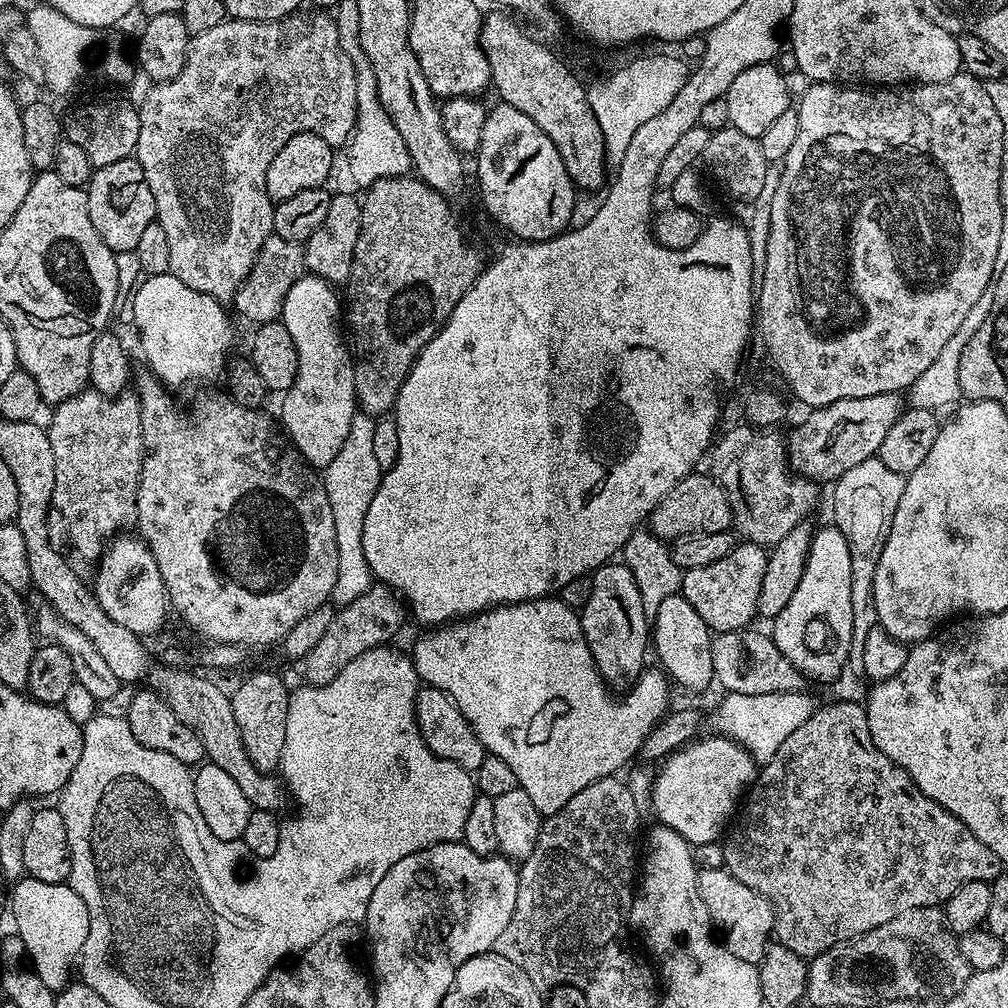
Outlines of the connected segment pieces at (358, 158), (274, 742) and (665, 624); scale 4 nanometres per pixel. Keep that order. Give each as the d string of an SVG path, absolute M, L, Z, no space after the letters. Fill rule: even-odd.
M371 66L356 69L356 129L346 145L348 151L348 172L352 180L361 186L378 182L387 176L403 176L412 168L412 159L398 134L398 126L390 122L390 114L376 96L376 79ZM364 67L364 68L363 68Z
M272 672L252 673L237 686L236 692L231 693L234 722L238 722L238 734L242 736L242 746L246 746L250 762L254 762L254 766L258 766L258 770L263 772L275 773L279 769L282 746L286 746L286 710L289 695L290 688L284 685L283 678L275 676Z
M682 594L666 598L658 608L657 616L650 622L650 644L654 649L654 656L660 659L659 667L675 683L677 680L682 687L689 688L692 692L713 687L712 637L713 633L706 622L702 622L698 610L694 610L694 606L690 606L690 602Z

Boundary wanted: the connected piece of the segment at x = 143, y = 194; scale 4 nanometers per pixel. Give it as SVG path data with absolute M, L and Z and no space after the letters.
M129 158L97 168L88 179L86 191L90 222L94 222L94 230L98 230L102 242L114 253L135 253L146 226L156 218L154 194L150 194L150 182L146 182L142 166L135 158Z

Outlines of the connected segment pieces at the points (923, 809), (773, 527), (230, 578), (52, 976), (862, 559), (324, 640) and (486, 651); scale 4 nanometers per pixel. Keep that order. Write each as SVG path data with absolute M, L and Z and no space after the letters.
M840 700L837 704L821 703L816 712L810 714L810 718L806 718L806 722L802 722L802 726L798 726L798 730L794 730L794 734L790 734L790 738L786 738L782 746L778 746L774 758L770 758L767 764L759 769L747 793L739 820L740 825L727 833L722 844L725 852L724 867L731 876L738 878L738 882L742 882L742 886L750 886L750 890L762 894L762 898L770 902L775 939L782 946L786 946L786 950L794 950L794 954L805 958L822 954L835 944L843 944L845 940L855 940L857 936L898 918L898 914L906 914L915 908L942 906L950 898L950 894L954 894L958 886L966 886L966 882L991 882L1002 874L998 854L994 854L994 850L990 850L986 842L978 842L978 838L974 838L971 830L958 817L950 814L950 810L938 806L938 802L922 794L910 774L906 774L902 766L886 758L886 754L882 754L882 750L874 746L868 733L867 707L863 703L855 704L852 700Z
M751 426L743 427L730 429L721 440L719 437L711 445L712 469L710 469L710 475L722 486L722 490L730 502L735 531L749 544L771 546L782 542L782 538L786 538L786 534L790 534L790 530L794 530L794 526L803 524L809 519L808 515L815 510L816 499L820 496L819 490L816 489L819 487L817 481L808 480L805 476L797 476L789 469L786 440L783 435L779 436L779 431L761 430Z
M137 371L134 376L134 391L140 397L142 414L142 442L144 443L144 461L140 475L140 489L136 499L135 527L141 540L148 544L154 562L158 562L158 574L162 574L164 589L168 592L169 605L197 632L205 636L204 640L218 644L272 644L283 641L294 626L310 610L318 610L329 603L334 581L338 576L338 542L334 539L334 514L330 511L330 498L326 498L324 481L321 473L309 466L300 456L300 452L284 435L283 427L275 415L267 416L267 411L247 408L236 403L227 395L200 396L192 404L192 417L188 424L176 413L176 404L172 401L173 393L160 383L158 376L151 371Z
M29 876L21 877L13 885L12 916L15 933L23 940L27 955L34 954L33 961L50 962L48 981L53 991L65 987L71 979L70 970L85 946L89 933L89 911L71 885L39 882Z
M878 456L866 459L861 465L854 466L834 482L832 500L833 525L846 538L851 556L851 605L853 607L853 625L850 650L854 654L854 668L862 674L863 647L870 630L877 627L879 620L874 606L874 574L879 572L884 540L889 536L894 513L898 510L899 499L905 490L907 477L900 472L889 470Z
M376 582L371 588L362 594L362 598L356 598L354 602L343 605L337 611L336 616L303 660L299 661L298 668L304 671L304 676L309 685L329 684L334 677L358 654L364 654L366 650L372 650L387 645L400 632L400 627L406 620L406 608L401 597L386 585Z
M558 598L527 600L517 604L499 604L496 608L489 608L487 612L477 612L475 616L453 620L425 632L428 633L413 648L410 648L412 665L416 668L417 674L420 675L421 681L427 687L437 688L452 697L458 710L462 710L466 722L470 722L474 734L478 734L485 753L489 756L502 758L502 762L506 762L506 766L510 766L510 770L514 770L517 785L524 788L526 794L530 794L530 802L534 802L534 806L538 806L540 815L544 818L562 810L562 806L566 806L566 802L570 802L570 798L574 798L574 794L578 794L578 790L586 790L586 786L590 786L602 778L617 775L621 771L619 768L627 760L632 760L638 756L650 732L670 711L670 705L668 705L670 680L660 670L655 670L656 672L645 670L640 675L640 679L621 695L624 696L621 700L616 697L619 695L614 694L613 689L605 684L600 676L600 671L596 669L596 663L590 654L590 646L586 646L586 638L582 634L577 609L566 606Z

